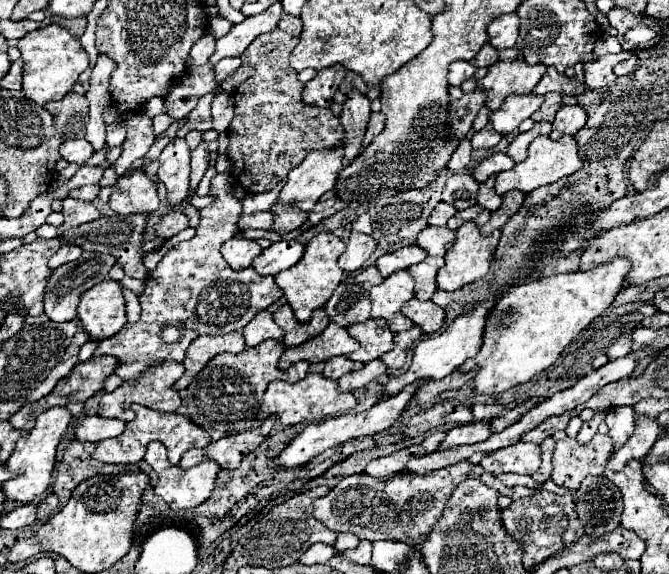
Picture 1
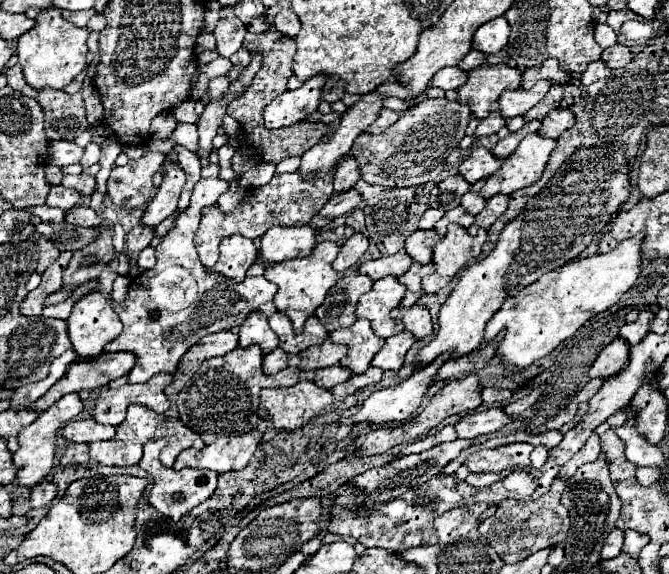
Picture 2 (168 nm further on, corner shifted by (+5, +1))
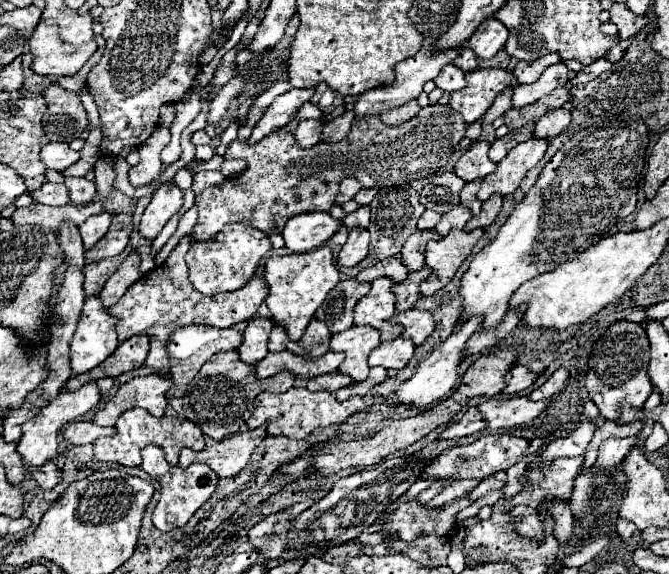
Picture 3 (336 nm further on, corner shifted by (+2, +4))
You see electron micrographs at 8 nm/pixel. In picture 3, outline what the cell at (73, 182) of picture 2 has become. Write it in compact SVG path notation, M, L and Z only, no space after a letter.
M67 177L63 183L67 185L67 189L69 189L69 199L71 199L71 203L75 203L75 205L87 205L87 203L91 203L91 201L95 199L95 195L97 195L95 183L87 181L85 177Z

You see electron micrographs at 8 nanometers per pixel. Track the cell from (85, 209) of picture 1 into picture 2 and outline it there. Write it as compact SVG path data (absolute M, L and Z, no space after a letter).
M74 206L72 210L66 212L66 222L88 228L88 226L100 226L102 218L90 206Z

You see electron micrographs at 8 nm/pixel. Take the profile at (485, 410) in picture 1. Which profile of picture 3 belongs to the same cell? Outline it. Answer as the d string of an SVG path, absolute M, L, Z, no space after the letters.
M517 365L507 373L507 387L503 389L505 395L519 395L523 391L527 391L535 381L537 381L539 373L533 373L529 367Z

